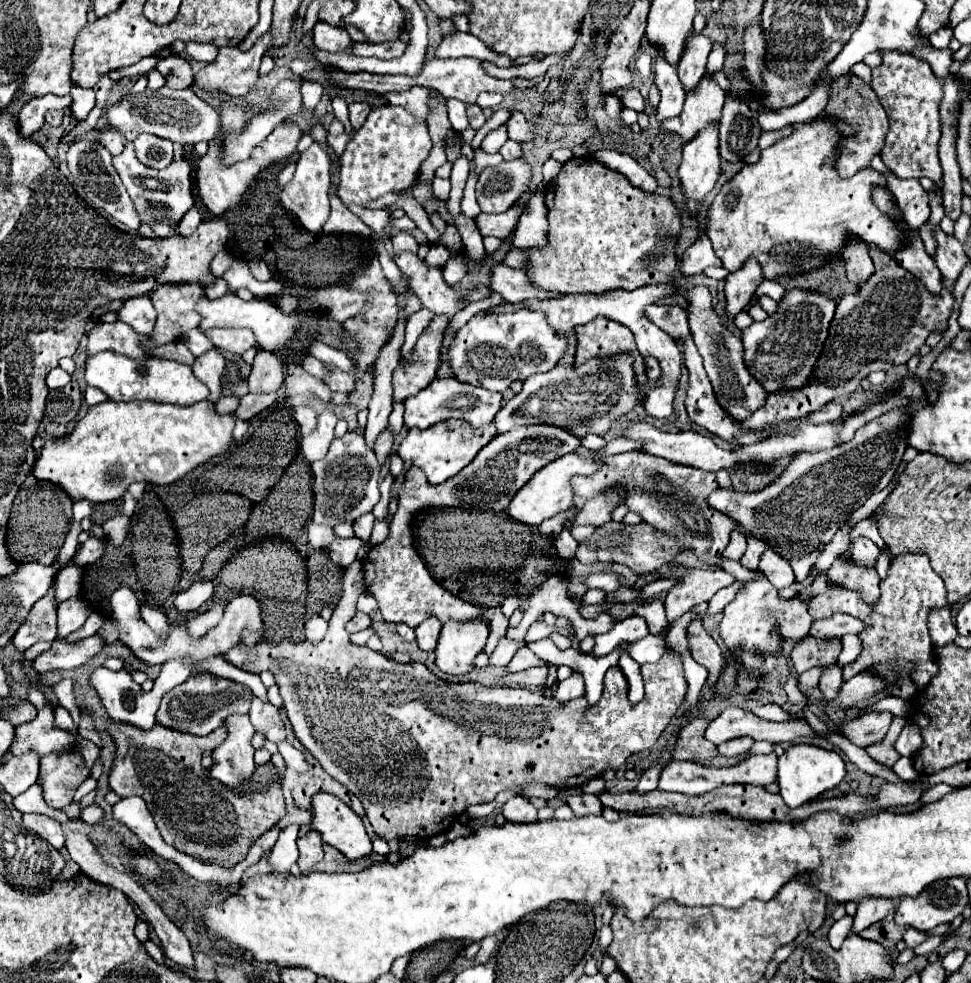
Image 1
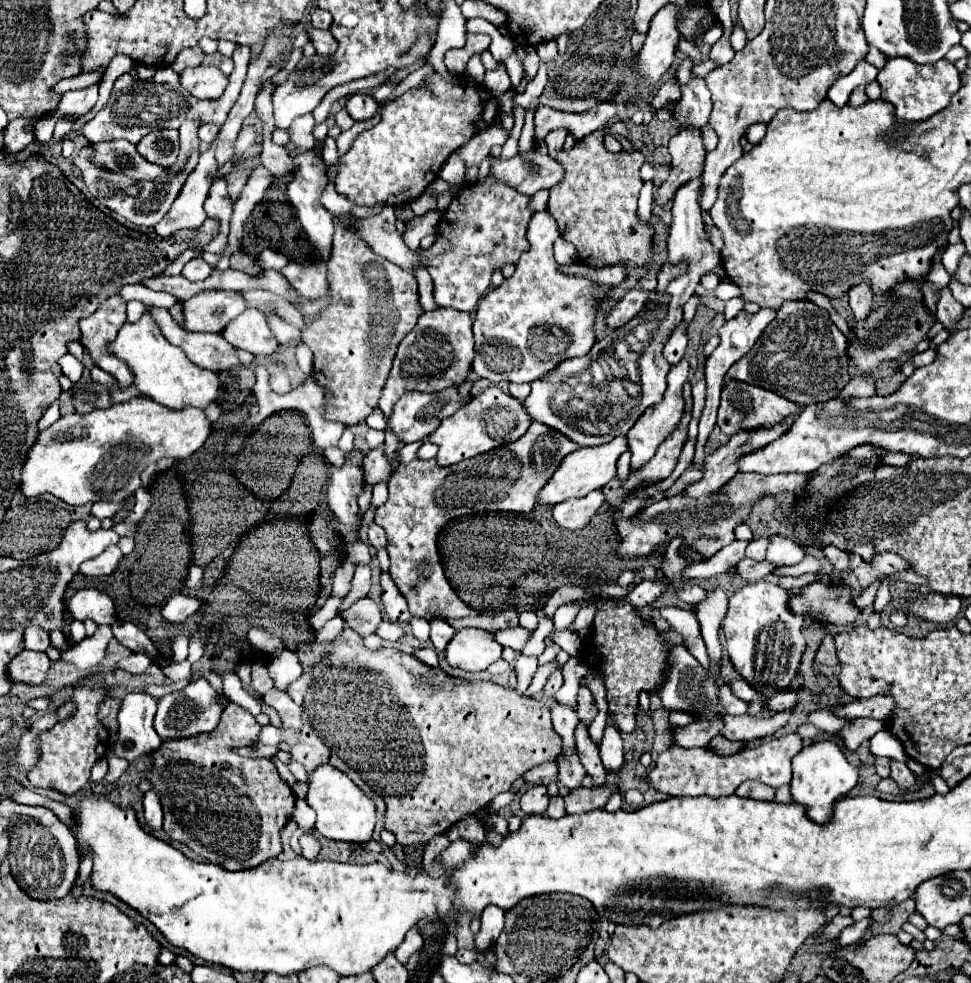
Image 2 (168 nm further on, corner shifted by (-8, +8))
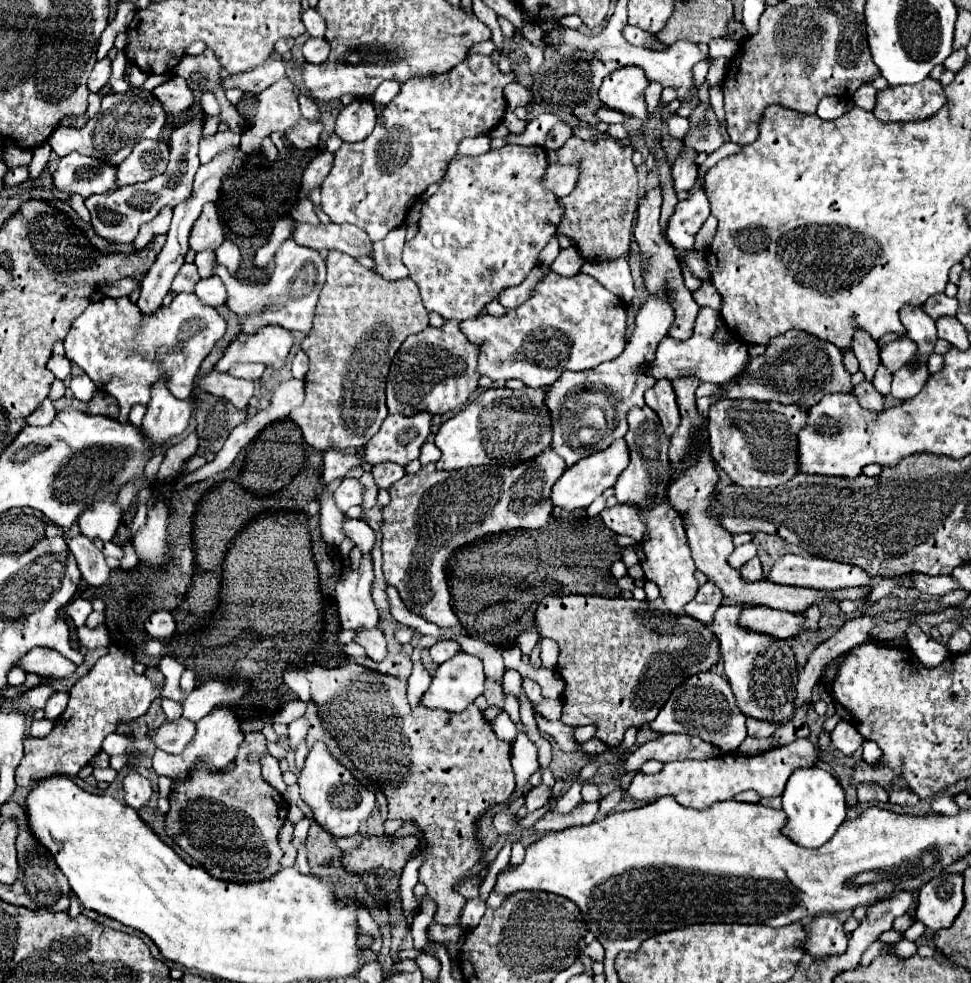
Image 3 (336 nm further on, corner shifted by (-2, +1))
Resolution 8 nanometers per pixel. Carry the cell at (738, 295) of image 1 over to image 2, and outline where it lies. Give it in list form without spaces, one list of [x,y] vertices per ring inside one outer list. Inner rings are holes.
[[[759,311],[757,315],[747,315],[747,313],[739,313],[739,317],[727,321],[721,329],[719,329],[719,347],[711,353],[711,357],[707,359],[705,363],[705,381],[707,381],[707,399],[705,399],[705,409],[701,413],[701,419],[699,419],[699,437],[697,437],[697,449],[699,455],[705,455],[705,443],[707,443],[707,437],[709,433],[713,431],[715,427],[715,419],[717,419],[717,407],[719,407],[719,395],[721,395],[721,383],[723,383],[723,375],[727,373],[727,369],[737,361],[741,359],[753,345],[755,341],[759,339],[759,335],[763,333],[763,329],[767,327],[767,323],[771,319],[767,319],[767,315],[763,315],[765,311]]]

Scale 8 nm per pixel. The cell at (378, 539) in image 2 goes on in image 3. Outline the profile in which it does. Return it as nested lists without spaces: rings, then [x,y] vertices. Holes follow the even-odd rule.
[[[363,554],[357,574],[341,576],[337,582],[335,598],[339,602],[337,616],[341,628],[373,628],[379,624],[379,612],[371,598],[373,578],[373,556]]]

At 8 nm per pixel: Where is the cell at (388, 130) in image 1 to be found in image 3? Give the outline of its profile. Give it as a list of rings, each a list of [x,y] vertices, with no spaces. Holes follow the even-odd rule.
[[[473,54],[465,62],[459,62],[451,72],[439,76],[421,76],[403,82],[401,92],[391,100],[383,112],[377,116],[375,130],[359,142],[343,142],[335,152],[335,162],[321,184],[321,208],[331,218],[331,222],[349,222],[359,226],[369,234],[369,238],[383,240],[389,230],[401,226],[409,208],[423,196],[423,192],[443,176],[443,168],[455,154],[457,144],[467,136],[485,136],[489,134],[505,114],[505,96],[503,88],[515,80],[515,74],[501,74],[499,68],[491,62],[489,56]]]

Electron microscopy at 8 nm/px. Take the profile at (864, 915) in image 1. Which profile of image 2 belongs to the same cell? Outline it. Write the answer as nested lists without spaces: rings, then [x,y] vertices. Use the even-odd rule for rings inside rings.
[[[863,919],[863,921],[859,921],[859,923],[853,923],[851,927],[847,927],[847,929],[843,929],[841,933],[839,933],[839,937],[837,937],[837,943],[839,945],[857,945],[859,941],[861,941],[861,937],[863,937],[863,933],[867,931],[867,927],[869,927],[869,919]]]

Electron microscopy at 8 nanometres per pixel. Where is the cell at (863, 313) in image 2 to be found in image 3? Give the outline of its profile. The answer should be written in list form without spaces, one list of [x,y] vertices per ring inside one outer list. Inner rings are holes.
[[[855,328],[851,348],[855,352],[855,358],[859,360],[859,370],[865,374],[865,380],[871,382],[879,364],[879,348],[875,340],[865,330]]]

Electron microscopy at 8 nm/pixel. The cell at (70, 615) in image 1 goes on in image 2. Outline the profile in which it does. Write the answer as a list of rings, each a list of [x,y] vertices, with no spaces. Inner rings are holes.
[[[81,589],[69,601],[69,613],[77,621],[93,619],[97,625],[113,625],[115,623],[115,609],[113,601],[97,591],[97,589]]]

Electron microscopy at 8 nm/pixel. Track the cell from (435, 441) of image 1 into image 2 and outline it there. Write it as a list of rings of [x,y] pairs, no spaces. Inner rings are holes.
[[[491,385],[481,395],[473,397],[467,405],[457,409],[457,413],[443,419],[439,429],[433,435],[429,435],[429,441],[439,445],[437,463],[453,465],[463,459],[471,459],[475,455],[507,445],[509,441],[517,441],[517,437],[525,435],[525,429],[529,429],[531,423],[533,419],[529,417],[529,413],[525,413],[525,407],[519,399],[515,399],[501,387]]]

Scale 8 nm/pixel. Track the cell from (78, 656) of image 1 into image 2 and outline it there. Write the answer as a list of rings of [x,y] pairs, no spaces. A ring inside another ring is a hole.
[[[23,651],[19,653],[13,663],[9,665],[9,675],[15,683],[27,683],[27,685],[39,685],[49,669],[49,659],[45,653],[37,651]]]

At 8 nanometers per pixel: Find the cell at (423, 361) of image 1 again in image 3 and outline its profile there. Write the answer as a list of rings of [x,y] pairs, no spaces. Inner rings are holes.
[[[447,320],[441,328],[427,326],[423,332],[409,336],[391,362],[387,376],[387,408],[391,414],[415,412],[447,414],[459,408],[477,388],[479,348],[471,344],[459,328],[459,320]]]

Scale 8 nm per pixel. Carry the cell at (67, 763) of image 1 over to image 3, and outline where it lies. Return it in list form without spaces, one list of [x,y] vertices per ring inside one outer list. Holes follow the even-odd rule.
[[[111,646],[109,654],[103,656],[87,676],[79,678],[69,690],[69,704],[57,718],[53,730],[45,738],[25,738],[25,754],[15,772],[17,786],[33,788],[41,780],[53,774],[65,774],[75,778],[81,768],[91,764],[99,754],[101,742],[109,732],[115,732],[117,722],[135,720],[147,712],[153,698],[161,694],[165,684],[155,684],[147,676],[133,672],[133,656],[125,648]]]

